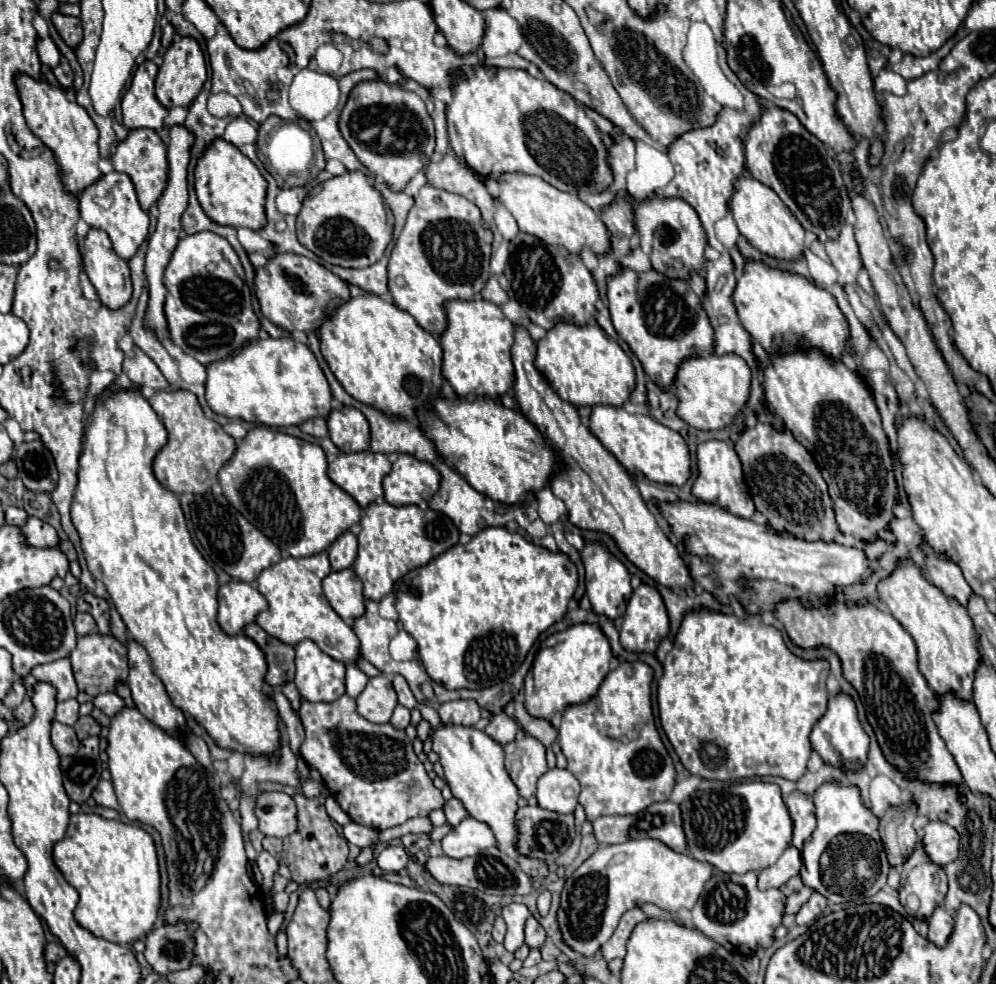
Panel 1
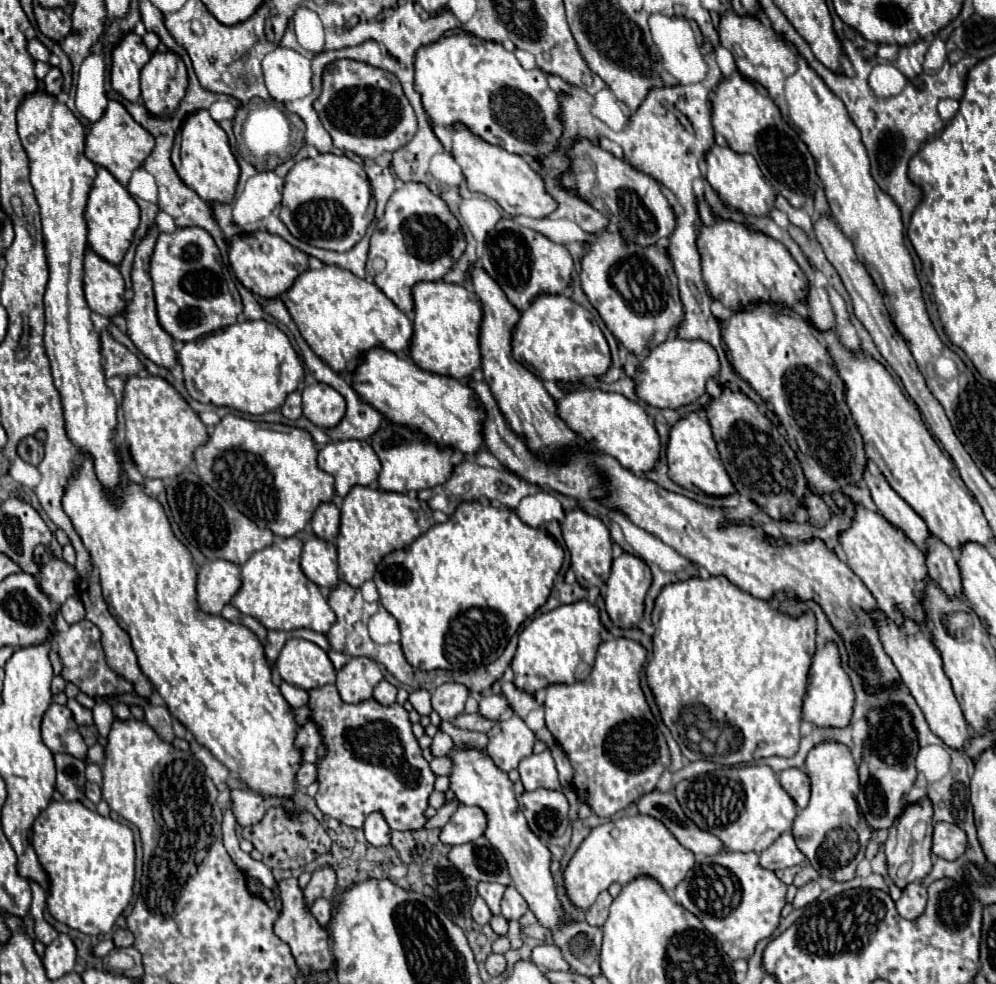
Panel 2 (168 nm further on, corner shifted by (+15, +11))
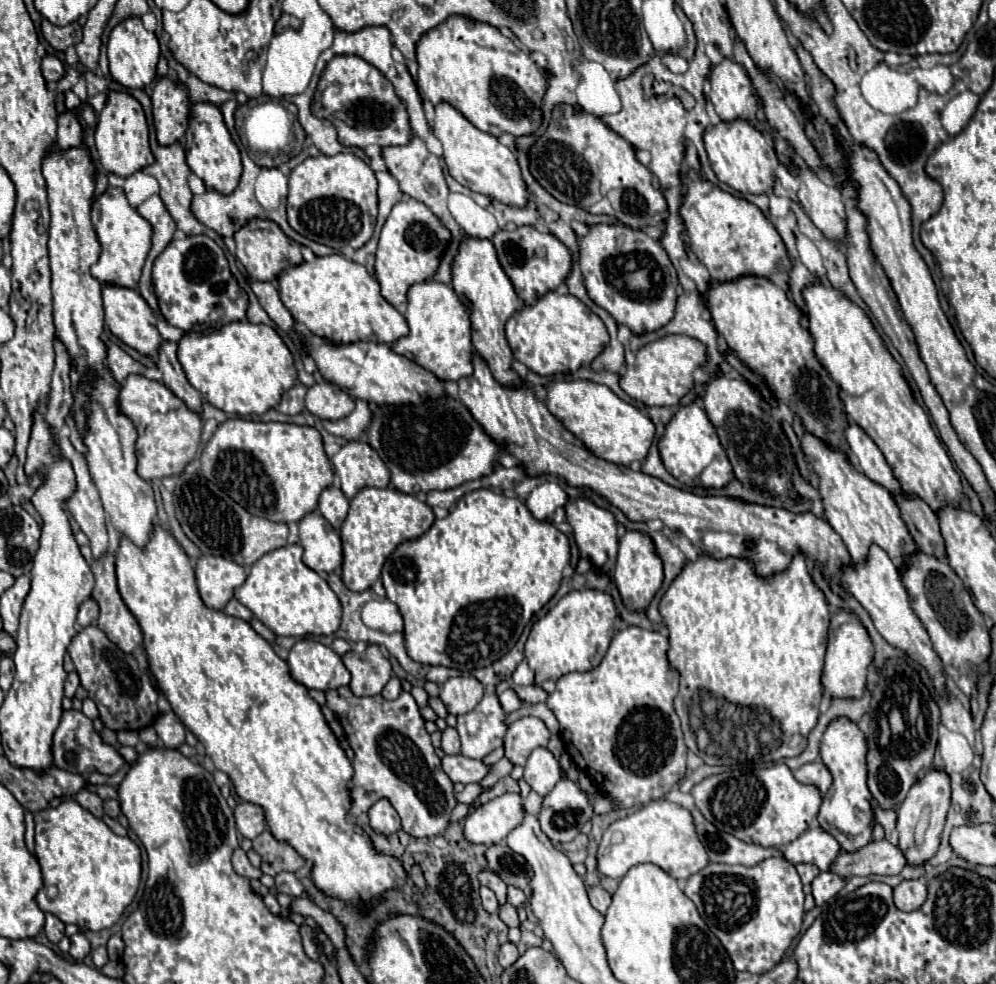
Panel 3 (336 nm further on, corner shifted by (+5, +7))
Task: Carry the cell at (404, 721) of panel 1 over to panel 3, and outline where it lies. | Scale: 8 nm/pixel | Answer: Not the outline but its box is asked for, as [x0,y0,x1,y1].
[382,676,402,700]

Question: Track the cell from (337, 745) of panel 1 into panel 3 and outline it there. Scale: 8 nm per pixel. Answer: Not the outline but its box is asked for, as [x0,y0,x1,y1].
[326,686,456,838]

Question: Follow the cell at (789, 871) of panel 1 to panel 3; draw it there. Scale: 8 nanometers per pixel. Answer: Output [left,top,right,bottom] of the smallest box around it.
[782,826,838,872]

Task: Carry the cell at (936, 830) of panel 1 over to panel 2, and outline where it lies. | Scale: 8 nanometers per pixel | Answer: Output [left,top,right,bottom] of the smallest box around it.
[932,822,968,860]

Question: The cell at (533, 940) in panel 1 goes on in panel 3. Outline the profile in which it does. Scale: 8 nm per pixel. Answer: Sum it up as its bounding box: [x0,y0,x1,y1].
[508,886,526,908]

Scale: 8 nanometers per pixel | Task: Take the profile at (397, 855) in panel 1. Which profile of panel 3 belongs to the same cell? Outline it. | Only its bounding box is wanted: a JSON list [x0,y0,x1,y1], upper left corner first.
[368,800,400,836]

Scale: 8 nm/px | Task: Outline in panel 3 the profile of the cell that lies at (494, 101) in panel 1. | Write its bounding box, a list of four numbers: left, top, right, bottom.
[416,16,548,138]

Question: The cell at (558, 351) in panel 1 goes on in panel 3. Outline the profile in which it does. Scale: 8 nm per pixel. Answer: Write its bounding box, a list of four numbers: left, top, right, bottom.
[506,292,610,376]

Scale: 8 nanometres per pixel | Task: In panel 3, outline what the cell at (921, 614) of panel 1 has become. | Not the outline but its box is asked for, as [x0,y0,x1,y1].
[802,434,918,572]

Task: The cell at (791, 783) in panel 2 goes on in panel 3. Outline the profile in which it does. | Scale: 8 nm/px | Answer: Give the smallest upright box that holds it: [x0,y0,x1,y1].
[794,760,832,794]

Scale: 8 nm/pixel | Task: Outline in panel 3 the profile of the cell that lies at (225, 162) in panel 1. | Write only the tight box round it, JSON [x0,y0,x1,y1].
[186,104,242,196]

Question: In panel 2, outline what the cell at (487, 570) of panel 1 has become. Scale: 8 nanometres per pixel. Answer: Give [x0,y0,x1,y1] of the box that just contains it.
[374,500,564,670]

